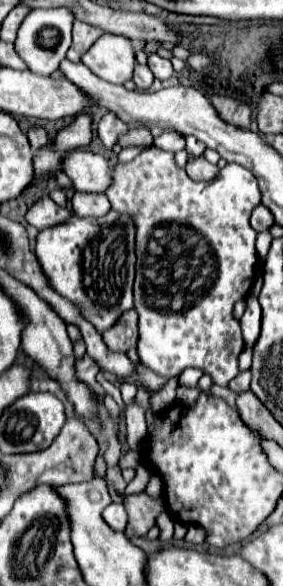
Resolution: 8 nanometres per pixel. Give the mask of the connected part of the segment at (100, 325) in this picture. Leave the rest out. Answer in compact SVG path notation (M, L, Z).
M115 210L101 218L73 216L59 226L41 230L35 254L49 286L73 302L97 332L109 330L125 310L133 308L135 226L129 216Z

